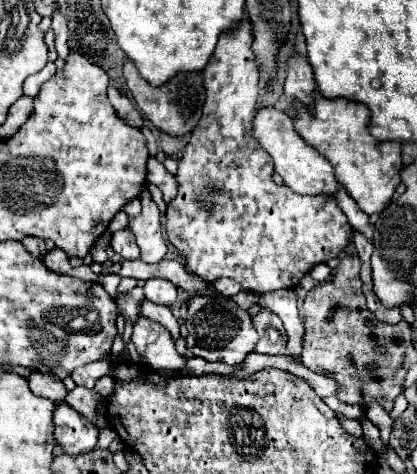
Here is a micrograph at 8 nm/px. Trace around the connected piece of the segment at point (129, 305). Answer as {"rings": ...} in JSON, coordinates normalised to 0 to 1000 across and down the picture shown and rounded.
{"rings":[[[324,605],[309,618],[285,622],[281,643],[290,648],[300,673],[333,673],[333,635],[338,631],[343,631],[343,610],[338,605]]]}

